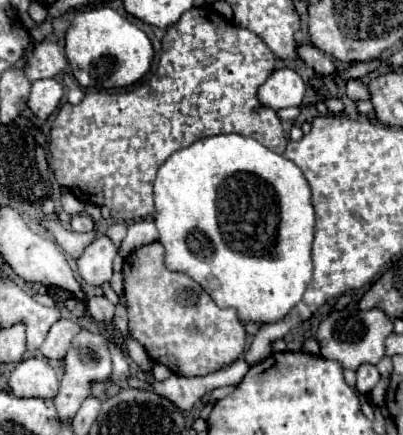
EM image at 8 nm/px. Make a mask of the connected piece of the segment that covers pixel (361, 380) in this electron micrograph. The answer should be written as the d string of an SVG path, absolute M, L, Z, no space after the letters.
M370 363L360 365L356 373L358 373L356 389L358 389L360 393L370 393L370 391L372 391L372 387L380 381L380 373L378 373L378 369L376 369L374 365L370 365Z

